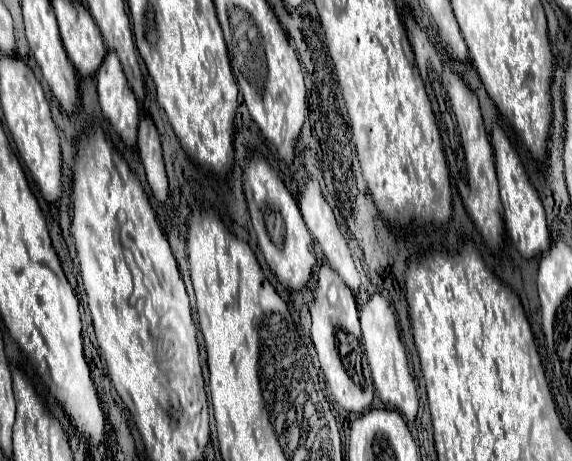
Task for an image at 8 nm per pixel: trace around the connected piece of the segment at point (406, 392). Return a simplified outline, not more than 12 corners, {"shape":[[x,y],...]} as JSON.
{"shape":[[381,294],[359,310],[383,404],[415,422],[419,396],[395,310]]}

